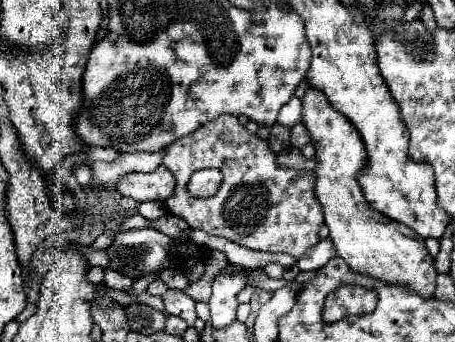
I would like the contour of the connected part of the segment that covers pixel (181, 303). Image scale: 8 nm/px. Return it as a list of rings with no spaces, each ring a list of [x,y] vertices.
[[[168,289],[168,291],[162,295],[162,301],[164,301],[166,313],[178,315],[178,317],[184,319],[189,326],[194,325],[194,321],[196,321],[196,303],[194,303],[194,300],[190,299],[184,291]]]

